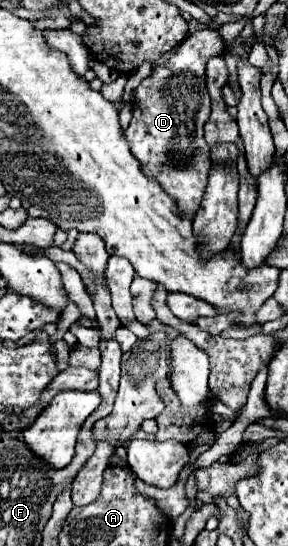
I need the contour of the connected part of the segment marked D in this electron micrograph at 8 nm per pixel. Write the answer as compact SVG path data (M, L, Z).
M205 28L189 34L179 50L171 54L171 66L157 66L155 72L139 84L131 100L133 120L125 132L131 150L141 162L143 172L155 178L189 218L193 218L201 206L211 168L209 146L203 140L203 126L211 114L205 66L209 58L223 56L227 50L231 50L231 46L225 44L219 30Z

